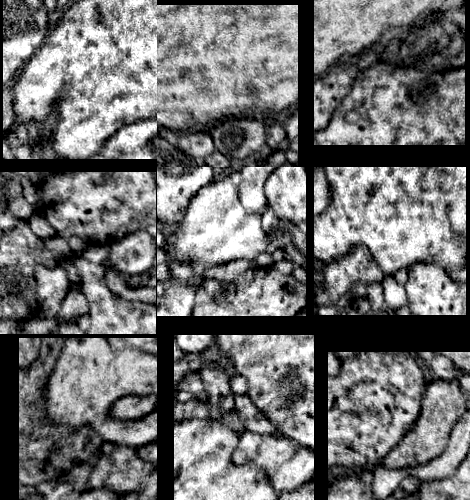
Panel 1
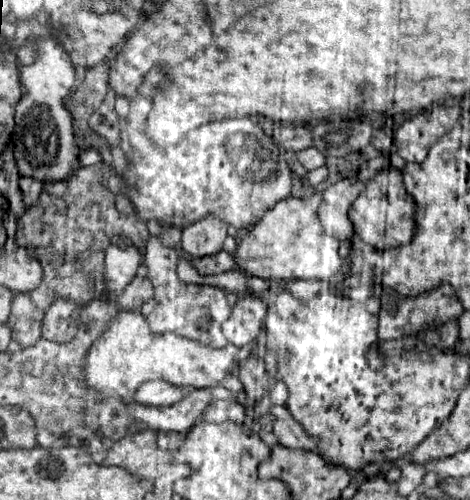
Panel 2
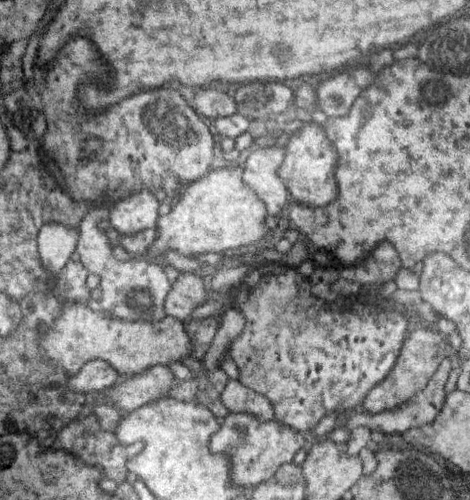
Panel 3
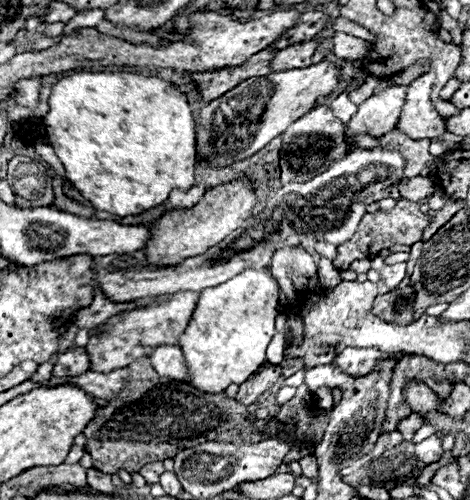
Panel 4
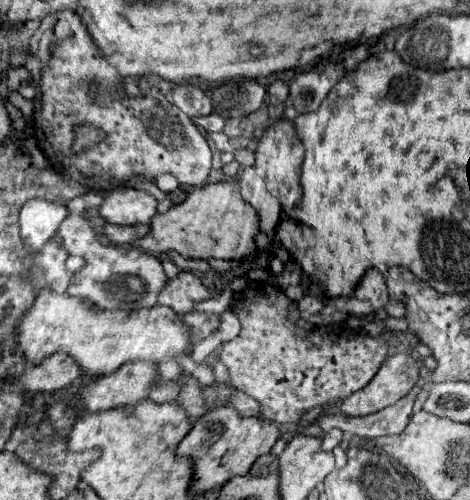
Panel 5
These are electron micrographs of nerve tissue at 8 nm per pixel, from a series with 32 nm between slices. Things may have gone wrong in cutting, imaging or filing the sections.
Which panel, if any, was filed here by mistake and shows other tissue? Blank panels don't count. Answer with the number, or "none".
4

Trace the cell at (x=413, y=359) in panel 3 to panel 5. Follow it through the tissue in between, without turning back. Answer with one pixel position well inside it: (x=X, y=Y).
(x=398, y=377)

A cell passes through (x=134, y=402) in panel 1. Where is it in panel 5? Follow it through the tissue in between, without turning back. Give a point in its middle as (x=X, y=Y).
(x=56, y=373)

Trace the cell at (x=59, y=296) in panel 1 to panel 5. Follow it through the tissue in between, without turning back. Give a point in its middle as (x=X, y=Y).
(x=40, y=219)

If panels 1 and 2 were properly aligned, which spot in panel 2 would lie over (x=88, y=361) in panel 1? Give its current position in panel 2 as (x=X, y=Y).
(x=124, y=341)

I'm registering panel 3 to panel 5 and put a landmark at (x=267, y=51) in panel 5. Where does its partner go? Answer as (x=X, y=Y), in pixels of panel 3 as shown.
(x=293, y=53)

